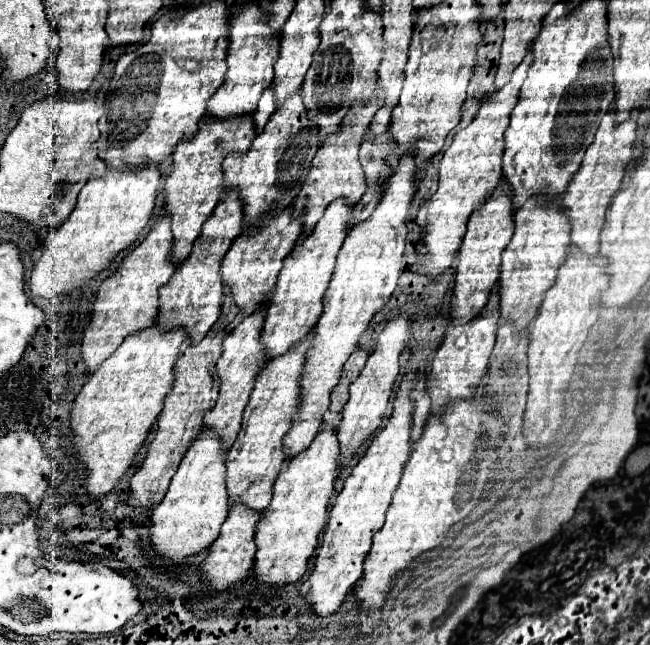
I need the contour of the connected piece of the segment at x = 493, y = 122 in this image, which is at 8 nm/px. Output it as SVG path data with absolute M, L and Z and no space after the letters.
M532 46L526 52L526 58L516 66L512 72L510 82L496 90L488 92L480 98L480 108L474 116L474 120L456 132L452 138L450 148L444 152L440 160L440 180L438 180L438 190L432 194L430 200L426 200L418 212L418 226L424 230L422 240L424 240L424 252L418 258L418 266L422 274L428 276L438 276L446 268L454 264L454 252L460 248L462 236L466 232L466 222L468 216L484 202L488 192L498 184L502 176L502 152L504 152L504 130L510 124L510 112L516 106L520 86L528 74L528 66L534 60L534 50Z

